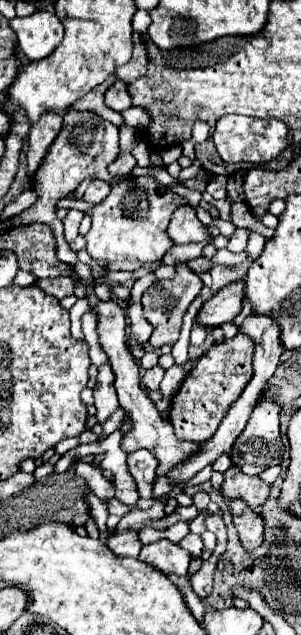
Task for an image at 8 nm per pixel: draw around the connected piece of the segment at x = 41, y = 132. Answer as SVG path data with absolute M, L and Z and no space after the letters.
M45 112L45 116L41 116L37 124L33 124L29 132L29 150L27 150L29 178L33 178L35 172L39 170L43 158L47 156L61 128L63 128L63 116L53 116L53 112Z

